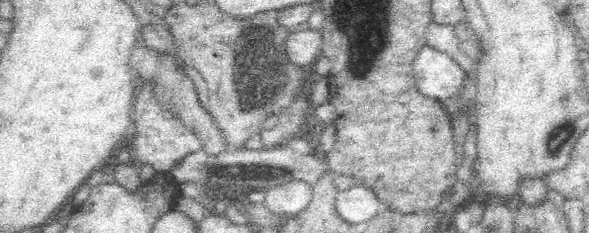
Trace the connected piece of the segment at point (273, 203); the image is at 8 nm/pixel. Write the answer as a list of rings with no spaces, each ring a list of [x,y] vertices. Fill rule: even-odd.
[[[288,181],[266,191],[264,206],[273,214],[298,216],[309,206],[311,186],[302,181]]]

